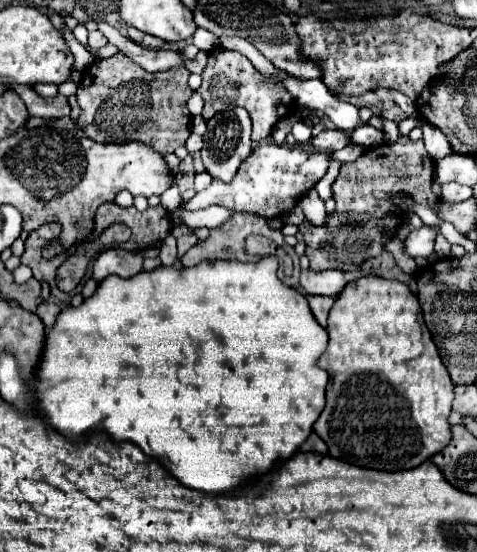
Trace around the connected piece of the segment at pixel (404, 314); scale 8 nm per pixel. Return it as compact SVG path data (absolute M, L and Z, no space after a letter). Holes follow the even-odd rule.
M360 277L352 283L348 283L342 293L338 295L332 311L330 311L330 317L328 317L328 335L330 335L330 341L328 341L328 347L324 351L324 355L320 357L320 365L330 373L330 383L328 383L328 389L326 389L326 409L322 411L320 419L316 421L314 425L314 431L318 433L320 439L324 439L324 443L328 445L330 449L330 455L336 457L336 459L342 459L346 463L352 463L352 465L358 465L358 467L366 467L366 469L378 469L378 471L404 471L404 469L414 469L418 467L420 463L424 463L426 459L430 459L434 453L442 451L442 447L448 445L450 441L450 425L448 425L448 415L452 411L452 399L454 399L454 383L450 381L450 375L448 375L448 369L442 365L442 359L438 355L438 349L432 341L432 335L430 331L426 329L426 323L424 323L424 317L422 317L422 309L420 309L420 303L418 303L418 297L408 289L408 285L404 285L402 281L396 281L396 279L382 279L382 277ZM364 393L376 393L378 401L382 399L384 403L380 407L374 407L374 409L368 409L368 403L366 403L366 395Z

